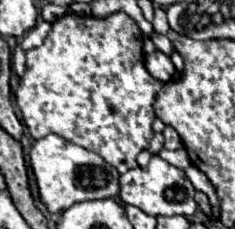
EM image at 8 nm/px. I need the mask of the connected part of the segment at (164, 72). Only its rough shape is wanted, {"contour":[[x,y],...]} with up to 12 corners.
{"contour":[[146,55],[146,69],[162,83],[176,75],[170,57]]}

